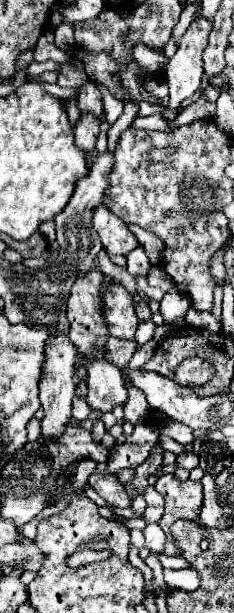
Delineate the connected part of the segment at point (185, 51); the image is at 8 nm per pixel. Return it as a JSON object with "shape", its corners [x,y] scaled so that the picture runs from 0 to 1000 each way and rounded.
{"shape":[[[872,26],[829,29],[786,52],[752,88],[726,95],[718,111],[701,114],[701,131],[726,140],[726,166],[701,189],[709,196],[744,196],[752,176],[778,163],[812,160],[863,140],[872,111],[855,104],[855,91],[889,72],[889,52],[906,52],[906,33]]]}

